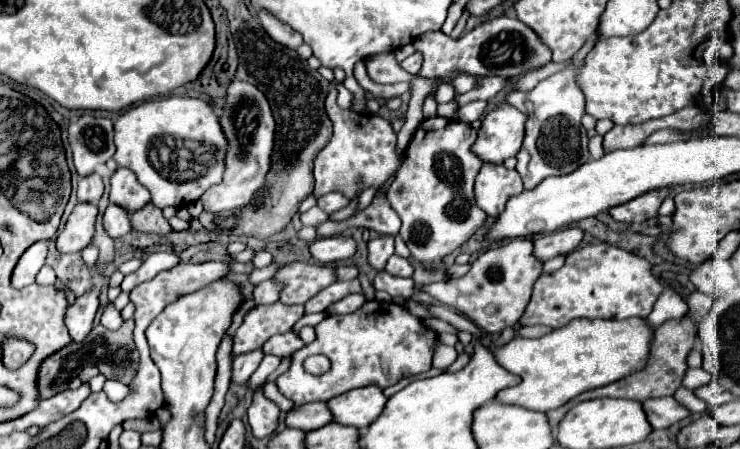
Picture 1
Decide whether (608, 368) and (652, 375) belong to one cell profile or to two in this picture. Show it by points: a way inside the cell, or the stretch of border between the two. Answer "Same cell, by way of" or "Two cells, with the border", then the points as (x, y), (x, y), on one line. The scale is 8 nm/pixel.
Two cells, with the border (547, 413), (551, 410), (562, 408), (577, 396), (589, 390), (618, 382), (631, 374), (643, 371), (650, 360), (650, 351), (656, 327)

